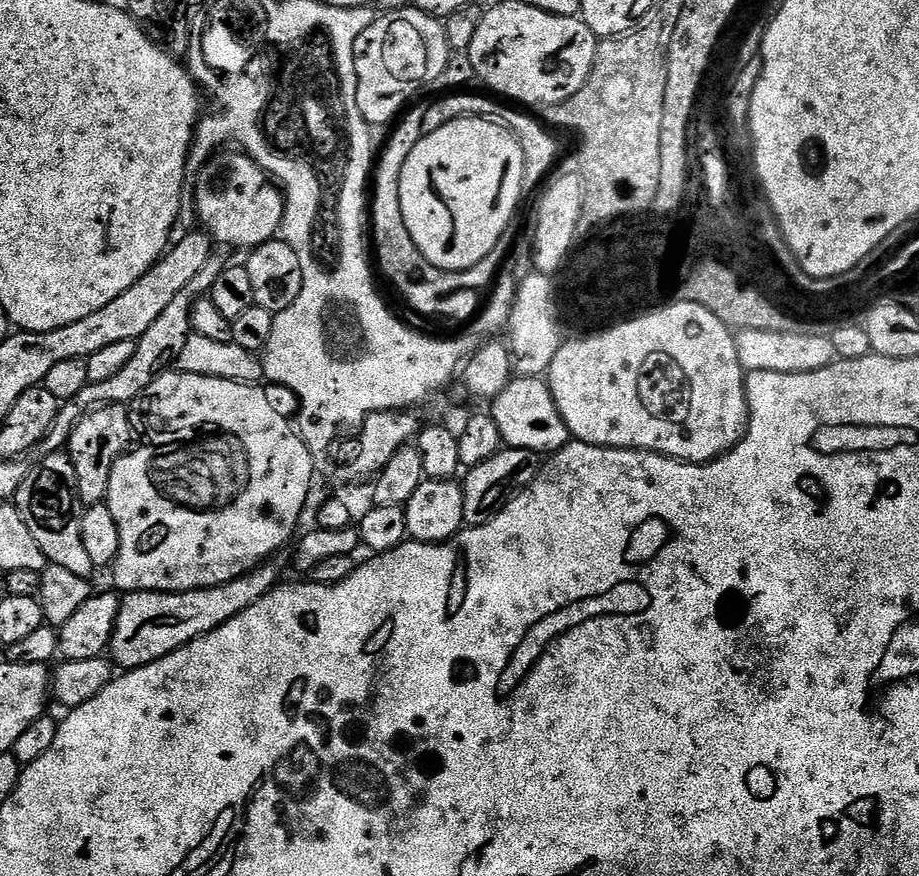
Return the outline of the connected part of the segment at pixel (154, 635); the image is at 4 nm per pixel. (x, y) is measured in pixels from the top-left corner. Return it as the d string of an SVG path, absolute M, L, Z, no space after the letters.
M265 562L245 576L213 588L195 588L193 592L127 593L120 601L118 622L110 645L111 659L117 665L120 663L124 670L141 668L230 622L230 618L242 614L246 606L254 606L258 598L276 587L281 579L280 568L272 563L276 562Z

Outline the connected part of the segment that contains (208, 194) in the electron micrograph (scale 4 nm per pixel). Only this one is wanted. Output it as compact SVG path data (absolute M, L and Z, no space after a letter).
M220 150L198 174L194 189L196 212L200 215L203 231L217 245L251 250L268 240L277 239L284 222L285 197L270 179L243 150Z

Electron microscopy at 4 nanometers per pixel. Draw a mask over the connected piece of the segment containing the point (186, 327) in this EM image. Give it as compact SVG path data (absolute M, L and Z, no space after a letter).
M220 254L210 257L206 266L202 266L202 271L187 284L186 290L182 290L182 294L176 295L171 300L170 306L166 306L166 310L162 310L162 315L150 325L150 330L146 330L146 334L142 334L142 338L136 341L134 358L130 358L130 362L126 362L126 366L122 366L122 370L118 370L114 378L106 382L88 383L82 390L82 394L78 394L73 400L61 403L60 412L56 416L54 426L48 431L48 437L36 444L34 452L37 457L49 456L61 451L67 445L70 434L83 413L99 408L102 404L128 406L131 405L131 400L139 401L144 395L146 386L150 386L150 382L157 380L163 372L169 371L175 365L178 354L182 354L182 346L186 346L186 342L194 335L192 330L193 306L196 305L197 300L211 293L214 281L218 279L218 274L222 274L225 266L226 260L223 260Z

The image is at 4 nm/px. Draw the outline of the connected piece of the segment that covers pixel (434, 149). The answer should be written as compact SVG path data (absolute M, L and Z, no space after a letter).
M463 116L460 120L455 120L434 130L434 134L424 134L424 137L418 142L418 146L414 146L414 150L410 150L410 158L406 158L406 166L402 166L402 178L400 179L402 218L406 222L406 230L410 230L410 238L414 238L414 246L418 246L420 253L431 264L442 270L465 272L466 269L473 268L478 262L482 262L482 258L486 258L486 254L490 254L490 250L494 250L494 246L498 246L498 238L502 238L502 234L509 231L510 225L508 223L511 222L512 215L515 214L516 207L520 204L520 198L525 195L523 190L524 168L523 147L516 139L515 133L495 119L483 116Z

